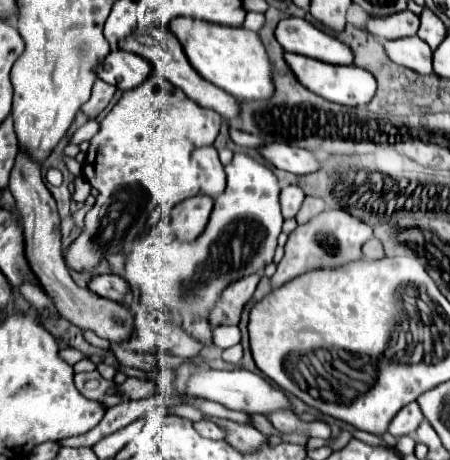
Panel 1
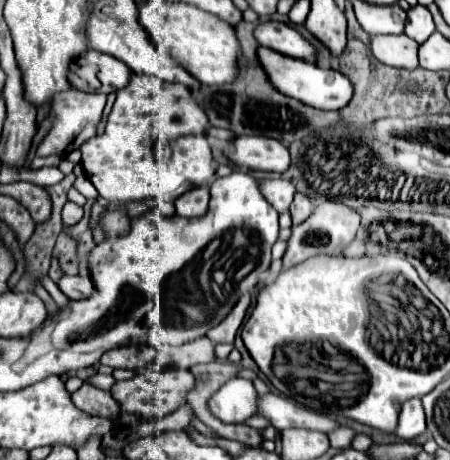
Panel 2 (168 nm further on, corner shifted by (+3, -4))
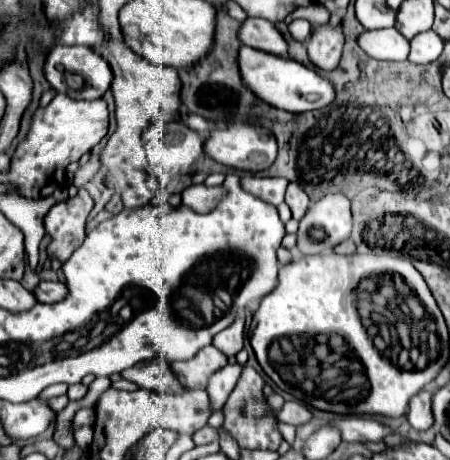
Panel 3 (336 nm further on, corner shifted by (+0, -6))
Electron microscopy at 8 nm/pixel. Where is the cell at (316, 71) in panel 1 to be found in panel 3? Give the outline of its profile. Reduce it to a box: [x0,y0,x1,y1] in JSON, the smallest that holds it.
[239,47,335,113]

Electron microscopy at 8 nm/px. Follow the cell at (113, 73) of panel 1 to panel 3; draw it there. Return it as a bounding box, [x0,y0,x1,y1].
[45,45,113,99]

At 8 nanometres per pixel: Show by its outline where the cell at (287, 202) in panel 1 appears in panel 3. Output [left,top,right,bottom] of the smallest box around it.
[241,175,289,207]

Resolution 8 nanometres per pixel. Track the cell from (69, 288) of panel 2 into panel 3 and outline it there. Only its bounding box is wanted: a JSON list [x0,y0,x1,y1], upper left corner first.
[35,281,67,303]

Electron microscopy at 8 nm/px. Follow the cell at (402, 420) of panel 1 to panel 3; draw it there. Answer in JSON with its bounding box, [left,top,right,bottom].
[409,391,433,431]

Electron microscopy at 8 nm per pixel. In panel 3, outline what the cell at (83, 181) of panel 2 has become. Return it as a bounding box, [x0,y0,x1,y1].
[45,189,93,261]

